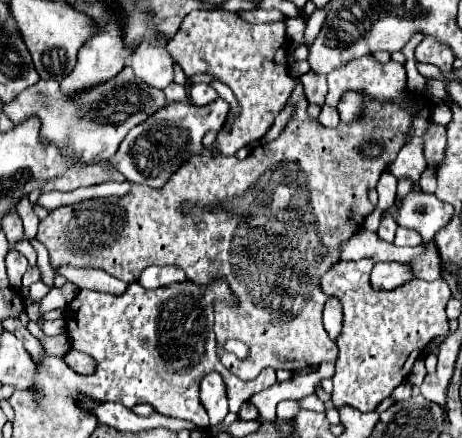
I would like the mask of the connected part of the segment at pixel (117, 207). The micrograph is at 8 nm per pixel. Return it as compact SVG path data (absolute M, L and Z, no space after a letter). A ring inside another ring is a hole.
M301 83L295 87L295 91L289 97L289 103L293 103L297 107L295 117L289 121L289 125L283 129L283 133L265 145L257 145L243 161L239 161L235 155L225 157L223 153L219 153L217 147L213 149L203 149L203 155L197 155L195 159L189 159L187 165L179 167L179 171L175 171L175 175L171 175L171 179L161 187L161 189L153 189L149 185L133 185L131 191L123 197L109 197L109 199L89 199L89 201L81 201L75 205L67 205L67 207L59 207L55 211L51 211L45 219L41 219L39 223L39 233L37 239L49 249L49 263L53 269L59 269L61 265L73 265L73 267L91 267L91 269L103 269L109 275L125 281L125 283L135 283L139 279L139 275L143 273L143 269L151 267L151 265L177 265L187 273L187 281L191 283L201 283L207 285L215 279L227 279L231 291L235 291L235 307L229 307L225 303L215 303L215 325L213 331L217 335L217 341L223 343L227 339L239 339L243 343L247 343L247 347L251 349L249 357L245 361L239 361L235 355L225 355L221 357L221 361L225 363L225 367L229 367L237 377L241 379L253 379L261 373L261 369L271 367L271 369L287 369L287 371L301 371L307 367L317 367L323 361L337 361L337 345L335 341L329 339L329 335L323 329L321 323L321 313L323 313L323 305L327 301L327 297L323 295L321 287L319 287L319 279L323 277L323 273L327 269L331 269L331 265L335 265L339 261L339 247L351 239L361 227L365 217L375 209L367 197L367 191L371 187L377 185L381 173L387 169L389 163L395 161L395 155L401 151L403 143L407 143L409 139L409 129L411 129L411 121L415 119L415 115L419 113L411 103L403 101L403 103L375 103L375 99L367 99L367 95L363 95L363 111L359 113L359 117L347 125L347 123L339 123L333 129L325 129L321 127L317 121L311 121L307 117L307 99L303 93ZM365 141L373 141L373 143L381 143L383 153L377 159L365 159L359 153L359 143Z

